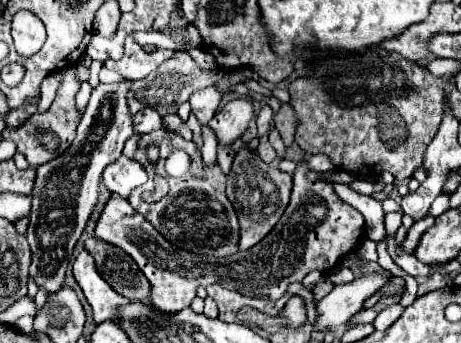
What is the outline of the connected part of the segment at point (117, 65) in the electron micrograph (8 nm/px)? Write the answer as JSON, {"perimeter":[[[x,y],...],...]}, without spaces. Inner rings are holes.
{"perimeter":[[[133,32],[127,34],[125,38],[125,54],[123,58],[119,60],[107,60],[105,62],[105,68],[109,70],[115,70],[115,72],[121,74],[123,78],[129,78],[129,80],[141,80],[145,78],[151,70],[155,70],[163,60],[171,58],[173,56],[173,50],[163,50],[163,48],[157,48],[155,52],[145,52],[135,40],[133,40]]]}

